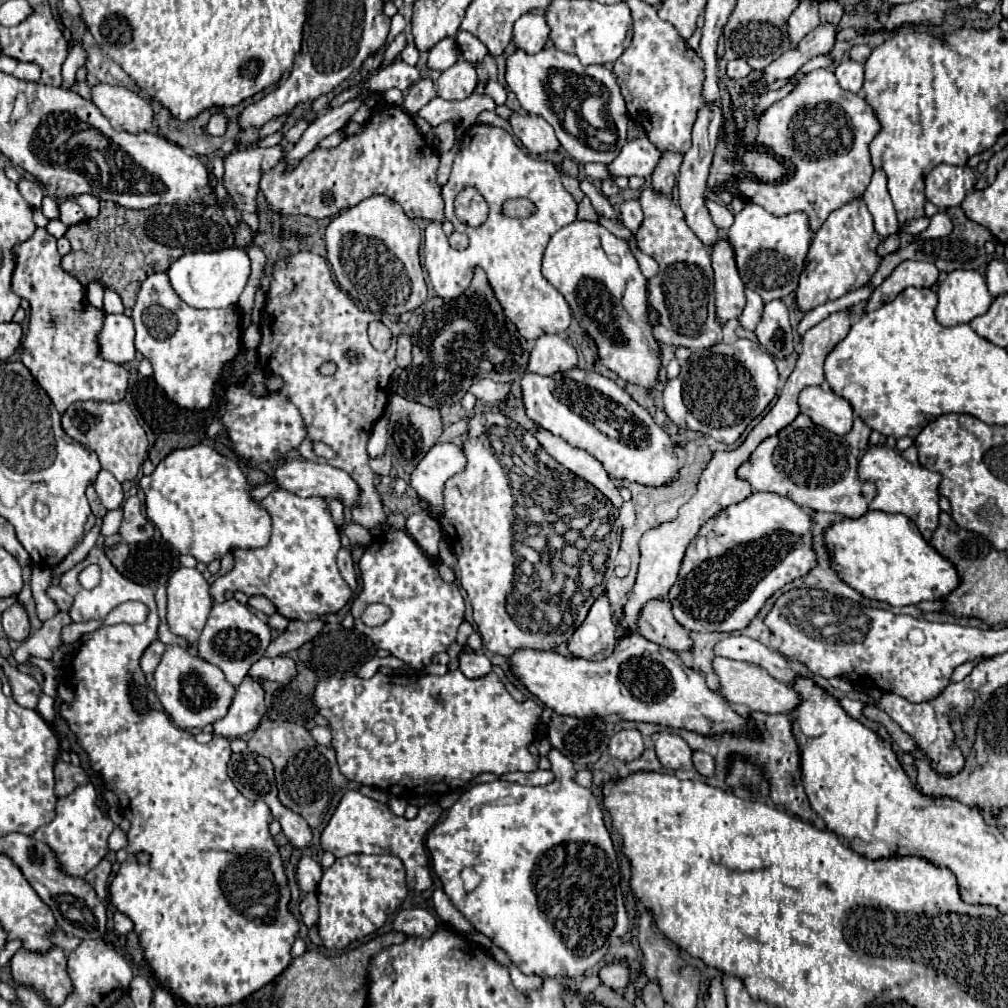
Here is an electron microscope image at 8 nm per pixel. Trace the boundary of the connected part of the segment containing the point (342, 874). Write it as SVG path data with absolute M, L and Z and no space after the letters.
M346 855L334 861L320 879L318 933L326 949L342 951L380 929L408 895L404 863L396 855Z

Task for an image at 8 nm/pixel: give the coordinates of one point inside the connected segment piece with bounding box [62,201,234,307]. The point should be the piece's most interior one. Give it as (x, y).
(121, 247)

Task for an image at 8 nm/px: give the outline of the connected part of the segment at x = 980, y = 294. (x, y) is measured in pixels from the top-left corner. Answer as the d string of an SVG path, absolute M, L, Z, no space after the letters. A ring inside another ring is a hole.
M954 271L948 273L938 285L936 321L952 327L970 323L984 315L992 303L992 295L986 289L986 281L978 271Z

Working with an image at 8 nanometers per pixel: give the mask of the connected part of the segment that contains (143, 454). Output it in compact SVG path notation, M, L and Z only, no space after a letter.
M94 401L74 403L62 415L62 429L74 441L96 451L102 469L110 471L120 483L132 481L138 475L140 465L148 457L146 433L138 425L138 419L134 417L134 413L126 401L118 401L118 403L94 403Z

